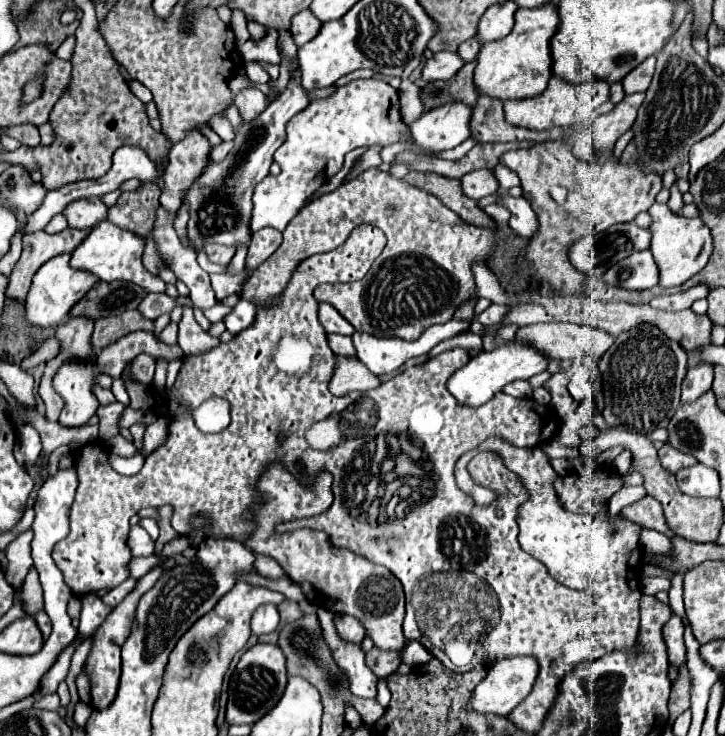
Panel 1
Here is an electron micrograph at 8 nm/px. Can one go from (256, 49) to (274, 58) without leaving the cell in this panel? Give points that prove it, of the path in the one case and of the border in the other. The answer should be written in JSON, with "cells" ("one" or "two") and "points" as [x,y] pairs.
{"cells":"one","points":[[265,53]]}

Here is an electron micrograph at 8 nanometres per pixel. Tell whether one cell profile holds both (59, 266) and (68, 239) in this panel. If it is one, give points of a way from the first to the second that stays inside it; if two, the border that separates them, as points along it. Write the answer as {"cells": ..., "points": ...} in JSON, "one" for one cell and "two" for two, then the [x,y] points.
{"cells":"two","points":[[24,303],[27,299],[33,276],[35,276],[37,270],[45,262],[59,254],[72,253]]}

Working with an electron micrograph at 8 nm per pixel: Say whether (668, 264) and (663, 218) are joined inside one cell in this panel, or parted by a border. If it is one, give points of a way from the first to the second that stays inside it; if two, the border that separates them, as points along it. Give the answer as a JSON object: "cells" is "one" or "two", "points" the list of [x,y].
{"cells":"one","points":[[670,241]]}

